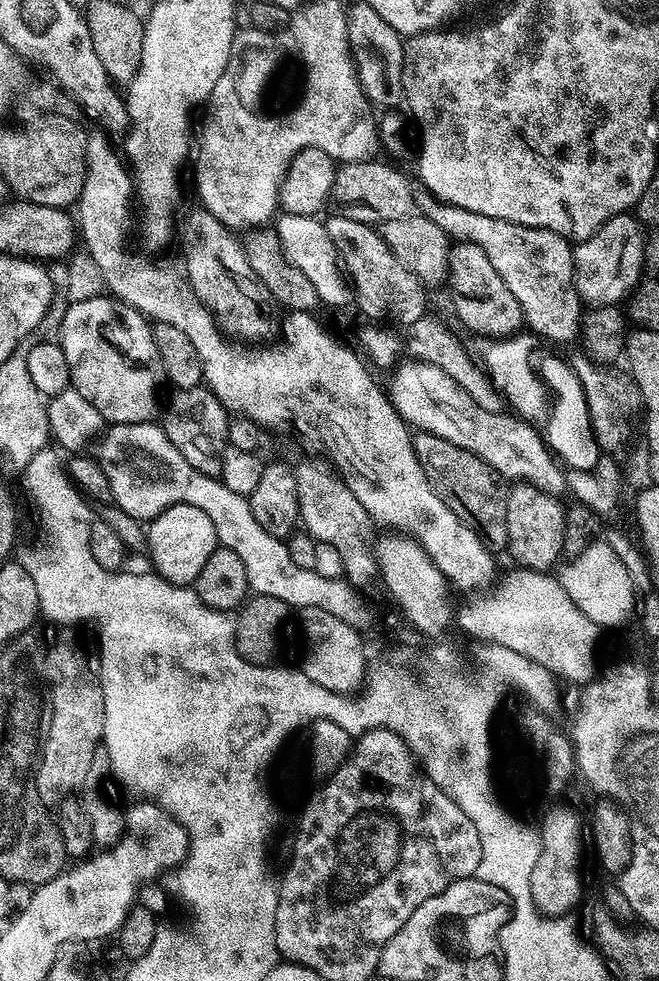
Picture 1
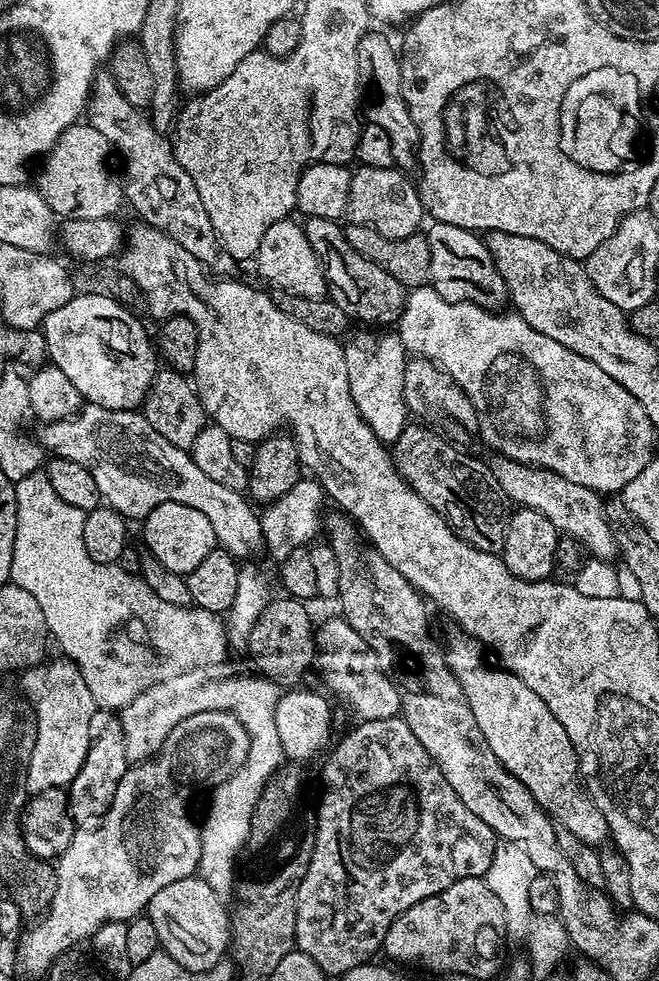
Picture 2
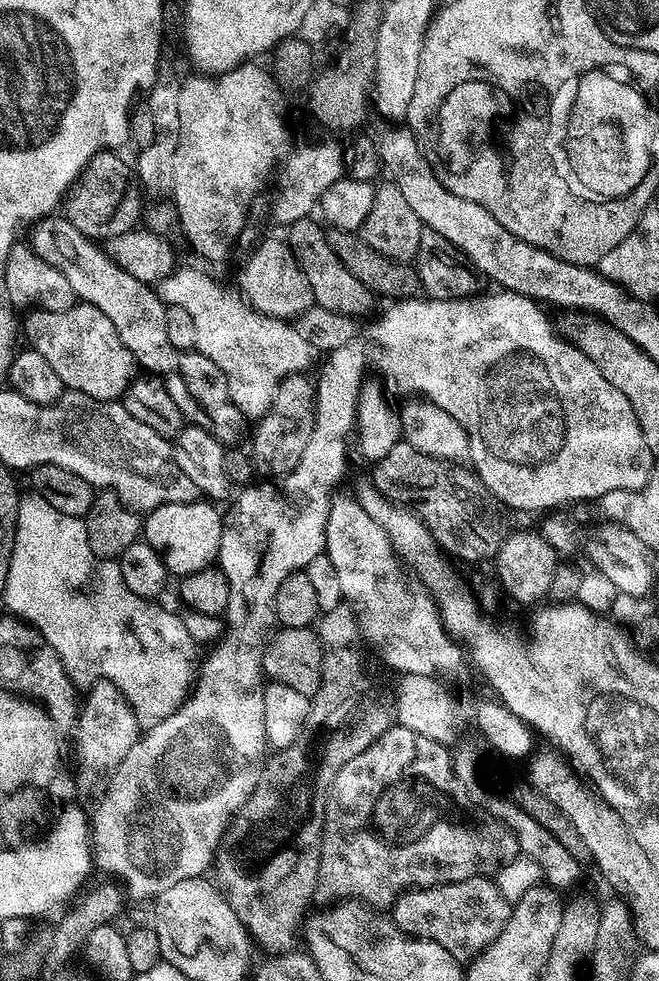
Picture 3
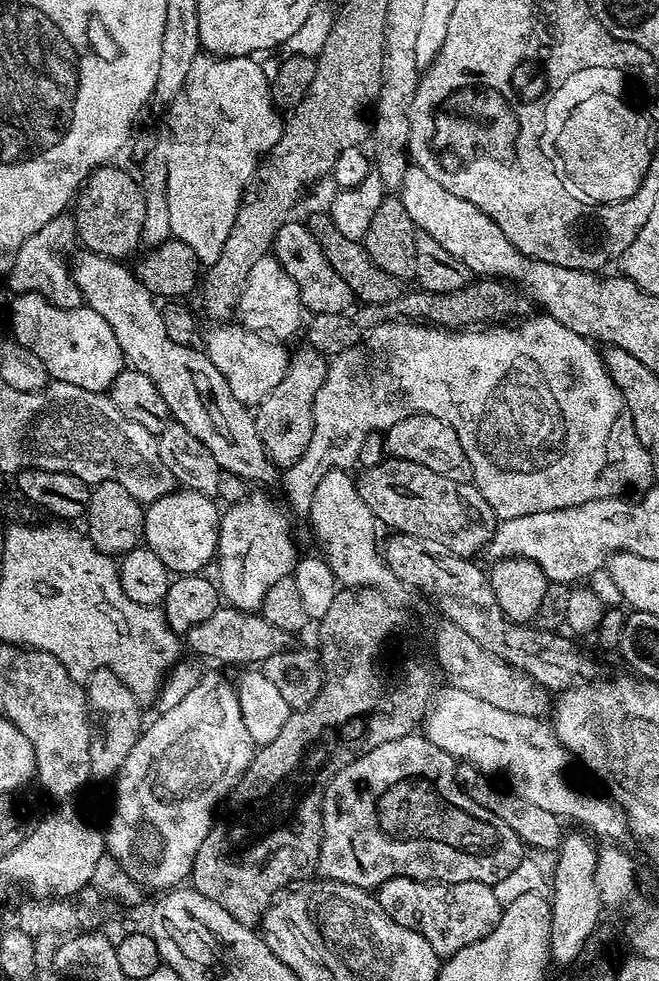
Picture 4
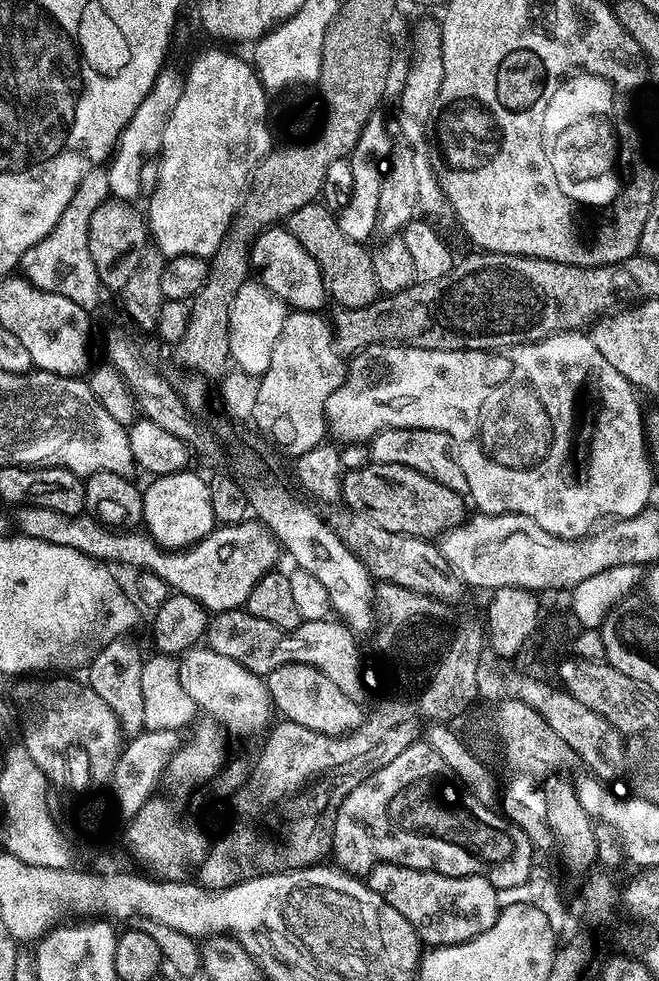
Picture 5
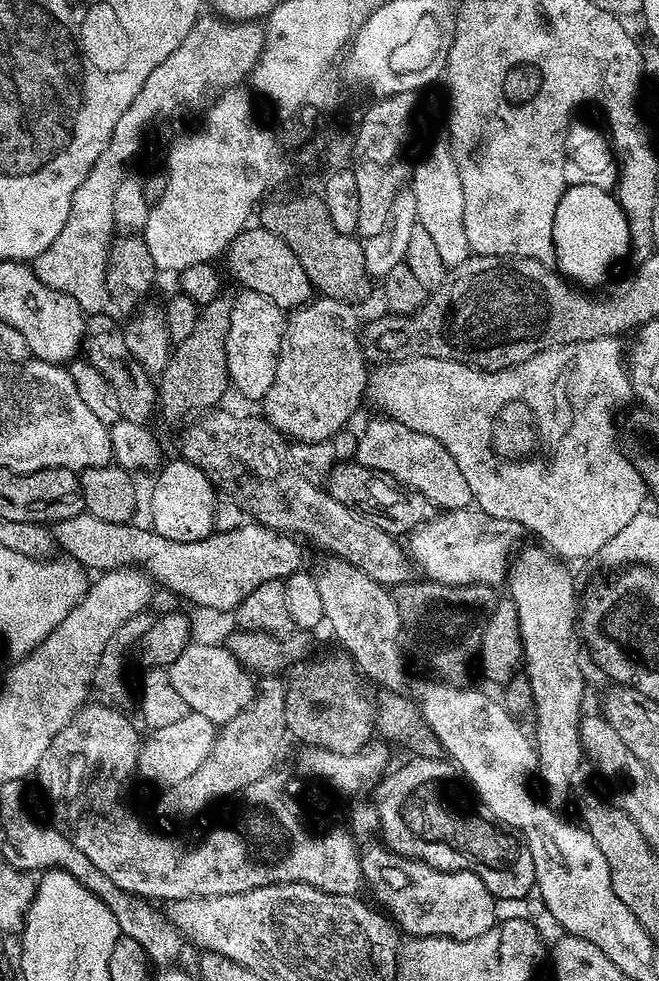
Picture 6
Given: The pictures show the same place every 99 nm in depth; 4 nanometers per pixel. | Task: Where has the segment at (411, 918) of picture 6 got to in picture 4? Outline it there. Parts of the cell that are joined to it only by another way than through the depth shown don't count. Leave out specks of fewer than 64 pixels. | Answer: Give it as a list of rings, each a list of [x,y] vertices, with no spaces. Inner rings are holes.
[[[399,876],[390,878],[386,883],[380,885],[375,889],[374,895],[376,901],[386,910],[386,914],[390,914],[390,918],[394,918],[394,922],[398,922],[398,926],[406,926],[410,930],[422,934],[422,938],[426,938],[426,942],[430,942],[432,949],[441,958],[450,957],[458,950],[486,938],[486,934],[490,934],[499,922],[502,911],[502,905],[498,902],[498,898],[494,898],[492,885],[482,882],[437,884],[427,880],[411,880],[405,876]]]

